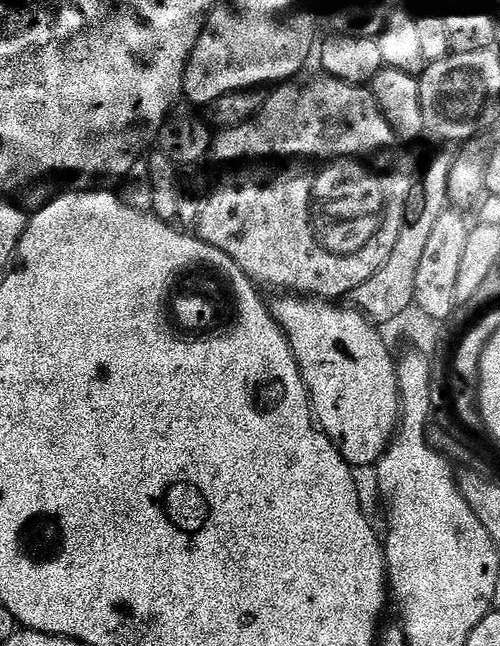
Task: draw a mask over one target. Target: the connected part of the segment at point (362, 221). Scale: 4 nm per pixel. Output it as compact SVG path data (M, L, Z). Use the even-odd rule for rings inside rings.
M338 160L323 167L312 182L312 230L316 241L335 256L350 256L362 250L374 234L378 234L384 220L384 187L371 167L359 160Z

